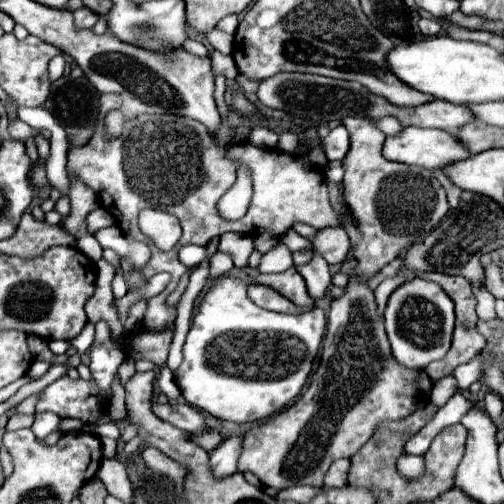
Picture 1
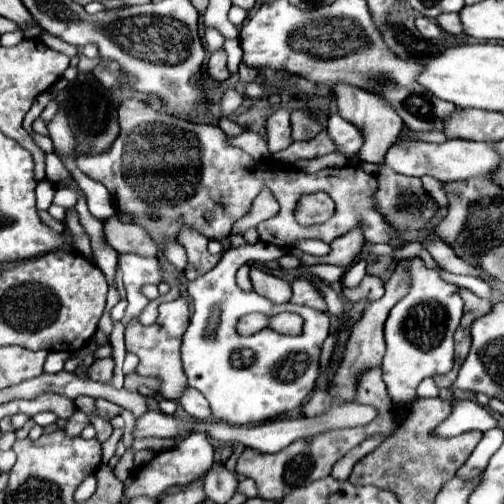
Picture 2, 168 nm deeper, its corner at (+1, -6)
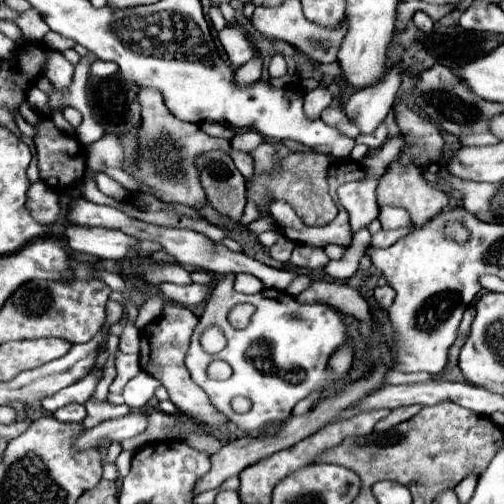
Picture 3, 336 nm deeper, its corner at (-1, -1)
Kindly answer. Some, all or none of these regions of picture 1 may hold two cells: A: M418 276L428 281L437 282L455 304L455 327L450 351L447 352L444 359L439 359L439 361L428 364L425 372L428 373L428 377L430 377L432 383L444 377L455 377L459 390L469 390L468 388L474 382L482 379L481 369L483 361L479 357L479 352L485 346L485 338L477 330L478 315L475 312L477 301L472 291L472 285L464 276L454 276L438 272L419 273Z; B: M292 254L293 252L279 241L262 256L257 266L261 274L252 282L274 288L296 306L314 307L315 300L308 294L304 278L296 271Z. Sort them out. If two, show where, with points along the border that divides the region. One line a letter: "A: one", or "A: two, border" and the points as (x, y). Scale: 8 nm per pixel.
A: two, border (478, 355), (460, 365), (453, 372), (453, 376)
B: two, border (294, 267), (292, 266), (279, 272), (261, 273)

